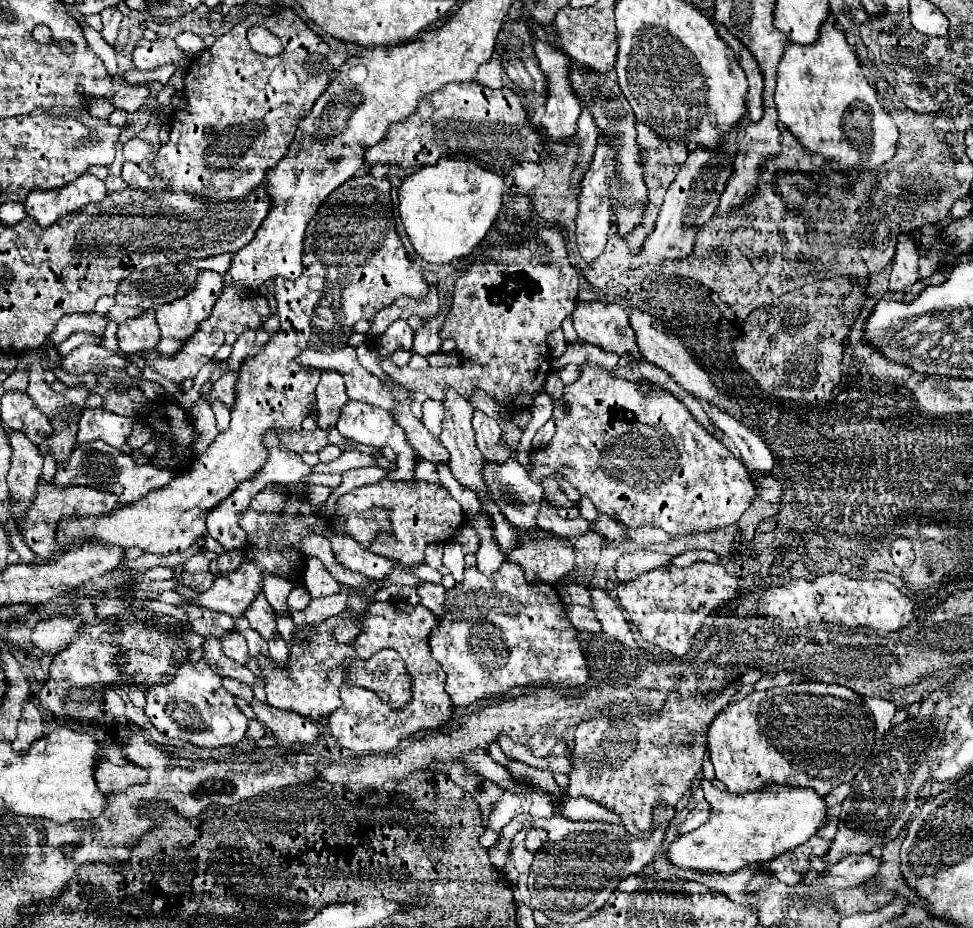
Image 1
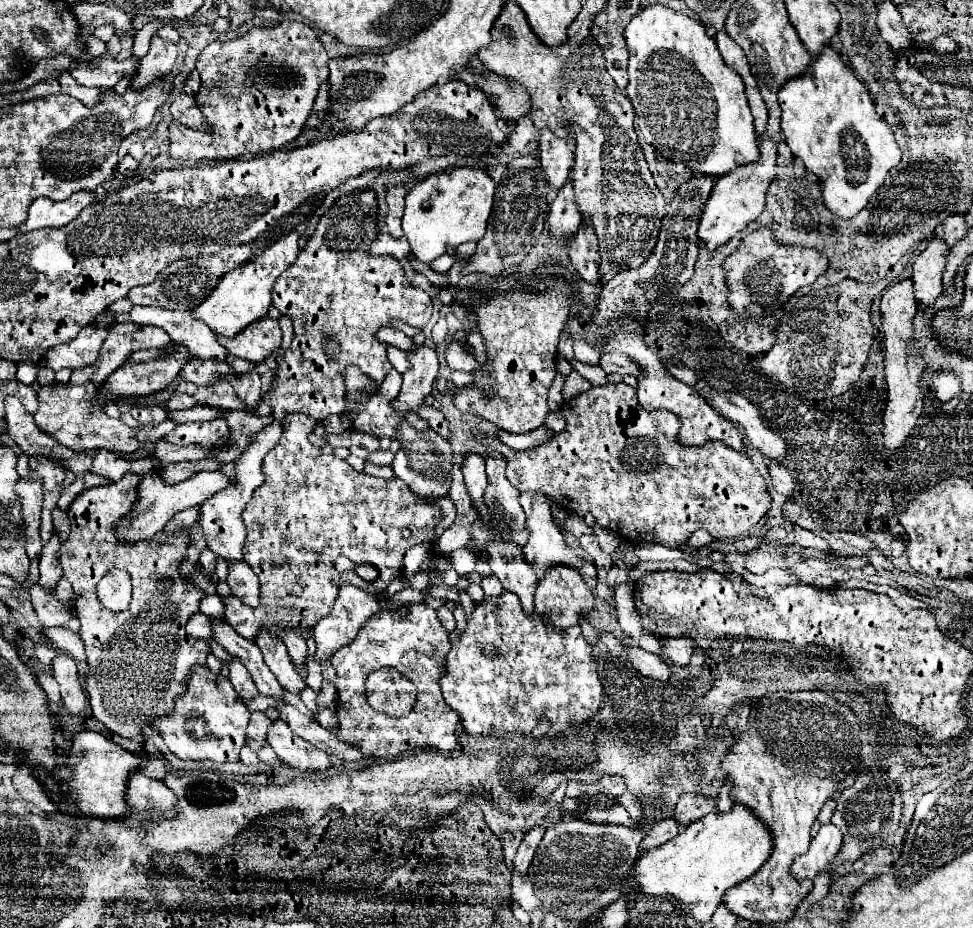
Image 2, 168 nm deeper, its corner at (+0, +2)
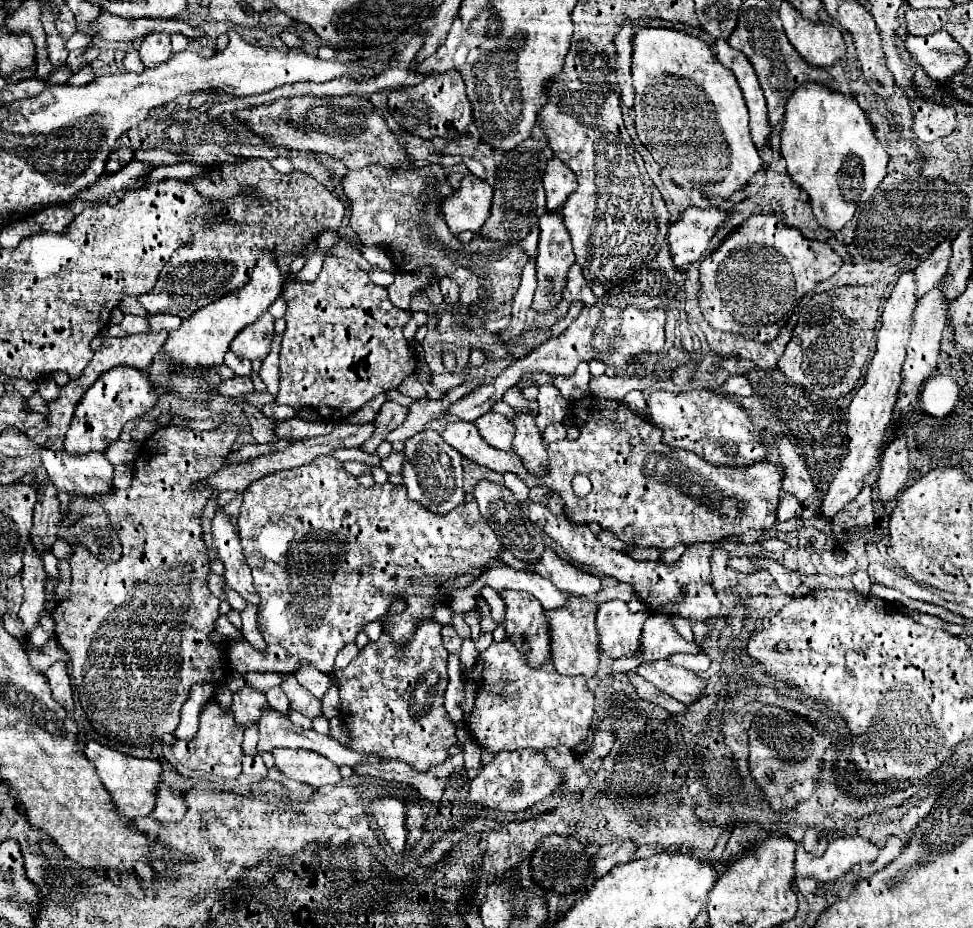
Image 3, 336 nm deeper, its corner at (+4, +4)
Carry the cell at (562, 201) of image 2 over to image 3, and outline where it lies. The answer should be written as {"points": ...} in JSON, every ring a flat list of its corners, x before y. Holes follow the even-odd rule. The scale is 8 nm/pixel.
{"points":[[547,212,539,220,539,228,541,228,541,236,539,236,539,254,537,254,537,290,535,290,535,298,533,298,533,304,531,304,533,312,551,310,553,306,559,304,559,300,563,298,561,290,565,286,567,270,575,262,571,236,569,236,569,232,563,224,561,212]]}

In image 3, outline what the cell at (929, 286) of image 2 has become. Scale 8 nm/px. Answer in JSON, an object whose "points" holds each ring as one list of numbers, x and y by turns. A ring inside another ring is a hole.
{"points":[[907,270,899,276,897,286,893,288,889,300,885,302,885,310,881,316,881,330,877,336,877,350,871,360,871,366,867,370,863,386,855,392,851,404,849,404,849,424,847,424,847,434,851,438,849,442,849,454,841,462,839,472,835,474,827,496,823,498,821,512,827,518,833,518,849,500,853,500,863,484,865,476,875,468,877,464,877,454,885,436,885,430,891,424,891,416,897,404,899,396,899,386,901,386,901,364,905,362,905,350,913,326,913,312,917,308,917,296,915,296,915,272]]}

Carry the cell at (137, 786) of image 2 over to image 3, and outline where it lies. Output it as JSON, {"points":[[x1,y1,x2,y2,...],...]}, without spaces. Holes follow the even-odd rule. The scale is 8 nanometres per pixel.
{"points":[[161,784,155,792,155,808,153,818,159,822,177,822,183,818,187,806,183,802,183,796,177,790,171,790,169,786]]}

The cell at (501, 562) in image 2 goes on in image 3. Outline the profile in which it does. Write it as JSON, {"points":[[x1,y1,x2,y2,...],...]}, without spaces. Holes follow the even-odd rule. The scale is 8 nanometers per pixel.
{"points":[[503,590,499,592,503,602,505,602,505,628,509,638,513,640,513,644,521,644,521,640,525,638,529,642,529,664,537,666,543,664,549,658,549,626,545,624,543,618,543,606,539,604,539,600,529,594,529,592,517,592,517,590]]}

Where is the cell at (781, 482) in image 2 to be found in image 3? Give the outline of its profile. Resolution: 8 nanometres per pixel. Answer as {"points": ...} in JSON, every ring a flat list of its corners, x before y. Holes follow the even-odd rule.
{"points":[[785,494,781,500,779,500,779,508,777,508,777,520,779,522,785,522,789,518,793,518,797,514,797,508,799,508,799,502,795,496,791,494]]}

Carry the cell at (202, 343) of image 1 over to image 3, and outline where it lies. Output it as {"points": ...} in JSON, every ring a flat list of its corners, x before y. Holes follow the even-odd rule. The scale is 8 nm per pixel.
{"points":[[235,376,235,378,229,378,229,380,223,380,219,384,219,392,227,398,231,396,241,396,241,394,247,394,253,390,253,384,249,380,249,376]]}

